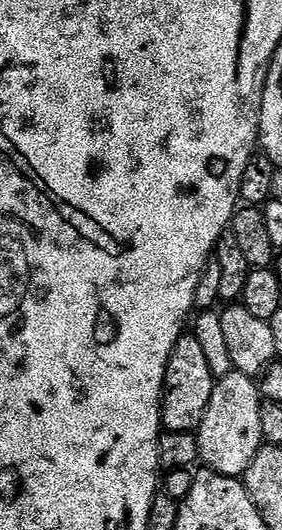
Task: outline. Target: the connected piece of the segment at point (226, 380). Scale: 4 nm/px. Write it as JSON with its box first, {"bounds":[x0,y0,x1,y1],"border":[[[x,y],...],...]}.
{"bounds":[197,371,265,478],"border":[[[231,371],[214,384],[211,403],[205,408],[203,423],[197,433],[201,444],[200,460],[216,473],[244,478],[249,464],[265,441],[261,407],[263,398],[258,382],[245,373]]]}

